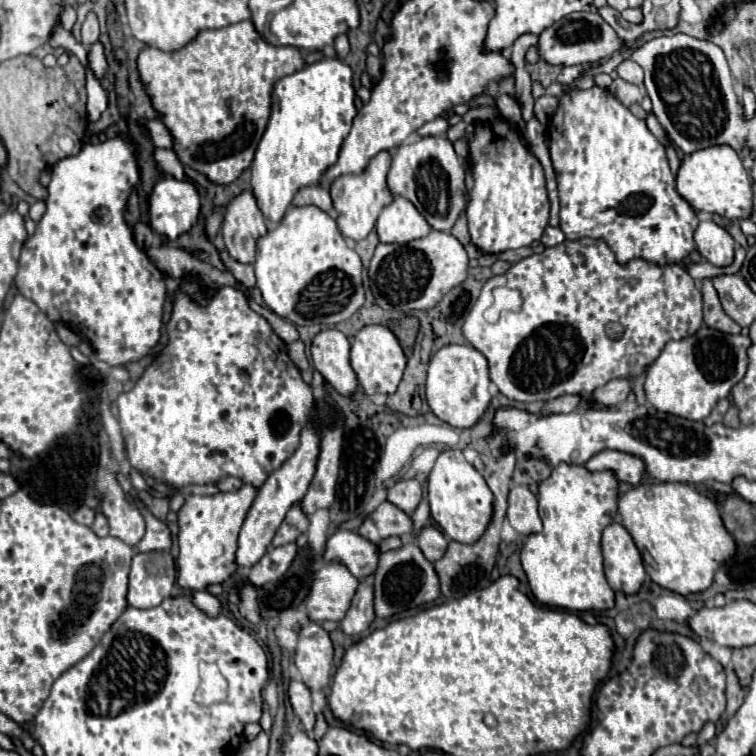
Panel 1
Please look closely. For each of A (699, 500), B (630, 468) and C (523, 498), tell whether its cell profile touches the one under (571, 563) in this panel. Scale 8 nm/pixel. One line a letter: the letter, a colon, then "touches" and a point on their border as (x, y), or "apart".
A: touches (617, 506)
B: touches (602, 471)
C: touches (538, 516)

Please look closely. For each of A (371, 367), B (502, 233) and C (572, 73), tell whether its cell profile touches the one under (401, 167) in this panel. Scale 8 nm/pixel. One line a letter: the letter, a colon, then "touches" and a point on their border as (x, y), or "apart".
A: apart
B: touches (469, 201)
C: apart

